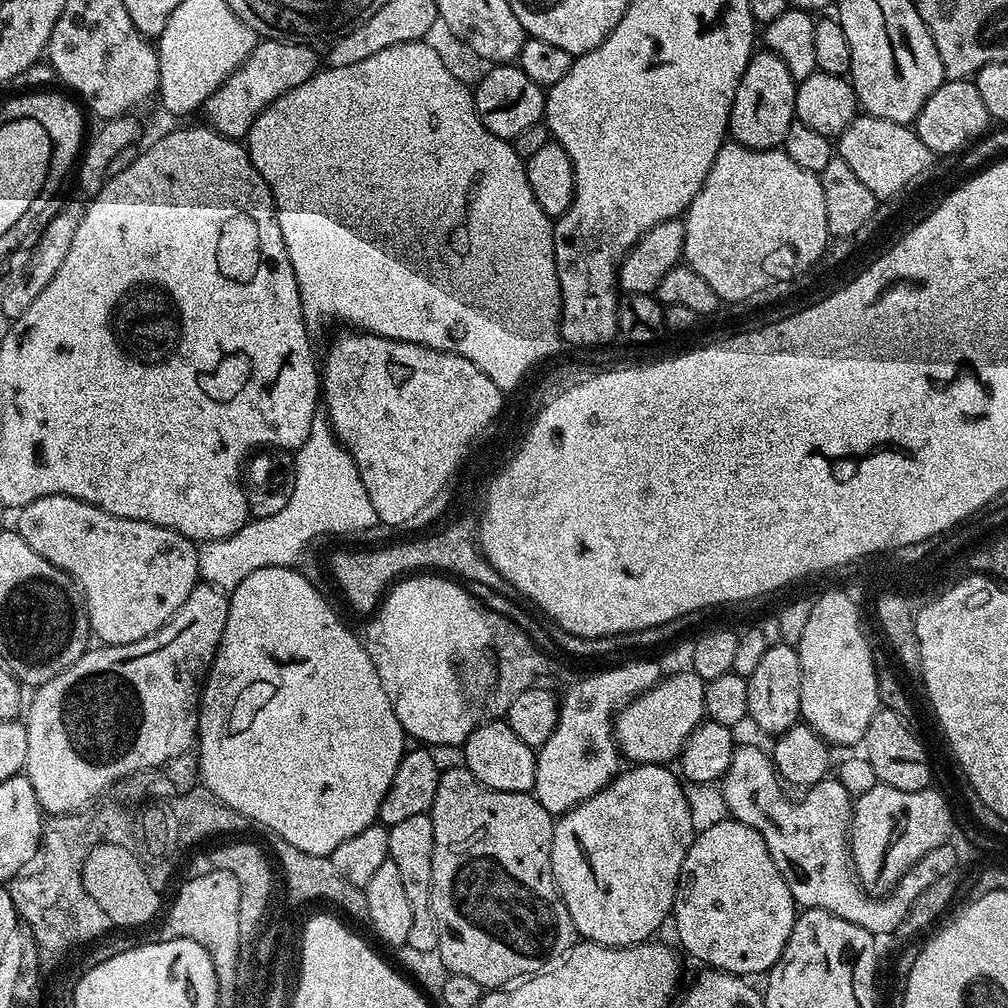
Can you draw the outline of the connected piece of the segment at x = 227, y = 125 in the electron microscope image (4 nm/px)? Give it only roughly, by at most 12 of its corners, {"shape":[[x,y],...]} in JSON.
{"shape":[[261,39],[202,101],[243,141],[265,108],[316,75],[311,44]]}

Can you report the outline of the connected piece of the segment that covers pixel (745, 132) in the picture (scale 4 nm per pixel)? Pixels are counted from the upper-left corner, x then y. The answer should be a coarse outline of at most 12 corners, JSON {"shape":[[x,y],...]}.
{"shape":[[753,51],[734,94],[731,139],[780,148],[796,120],[798,81]]}

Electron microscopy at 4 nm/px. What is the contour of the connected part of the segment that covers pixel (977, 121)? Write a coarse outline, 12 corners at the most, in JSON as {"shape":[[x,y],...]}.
{"shape":[[945,80],[914,131],[937,157],[989,131],[971,80]]}

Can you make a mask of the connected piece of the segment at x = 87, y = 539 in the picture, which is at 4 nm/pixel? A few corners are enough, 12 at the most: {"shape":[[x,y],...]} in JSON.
{"shape":[[69,496],[14,531],[71,576],[101,645],[154,635],[197,545]]}

